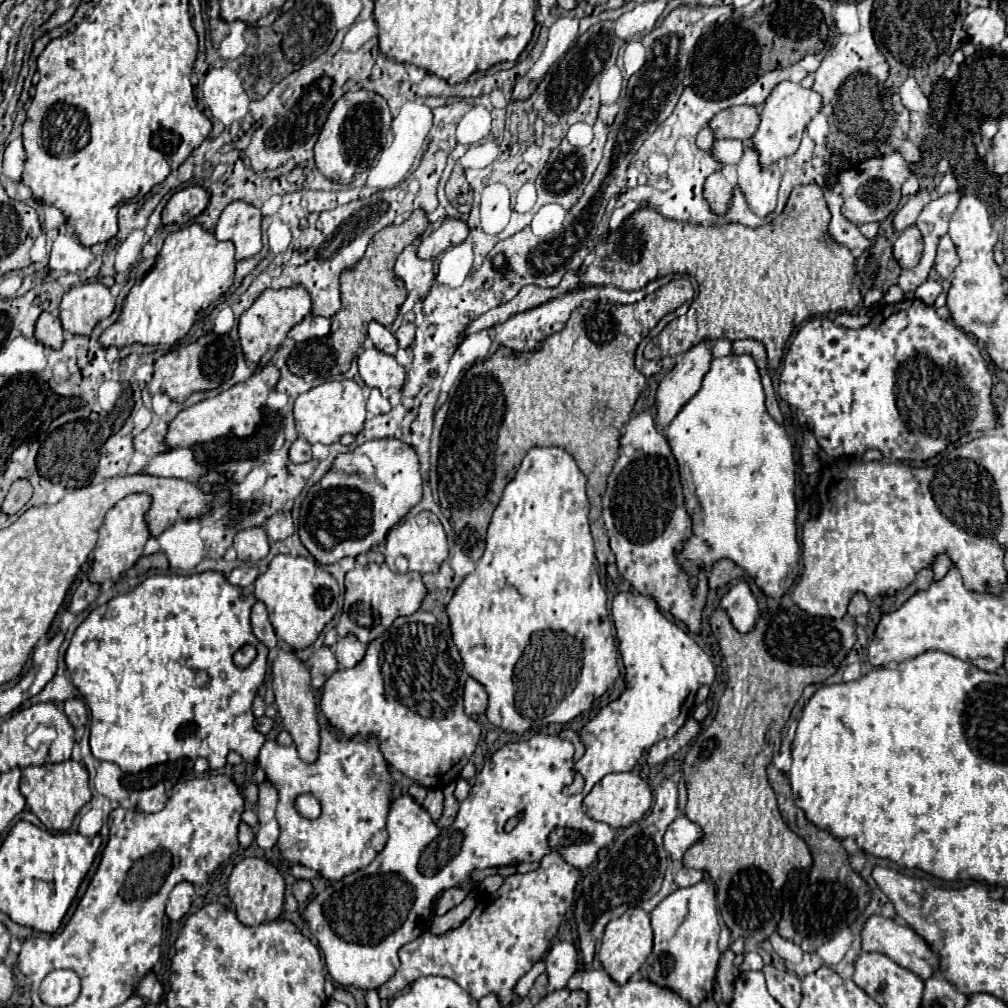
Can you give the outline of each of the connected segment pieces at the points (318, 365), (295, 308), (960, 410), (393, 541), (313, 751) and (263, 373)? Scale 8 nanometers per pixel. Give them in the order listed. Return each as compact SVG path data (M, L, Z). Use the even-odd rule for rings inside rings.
M414 210L408 220L404 220L398 226L386 226L384 230L376 232L374 238L368 244L368 250L360 262L356 262L354 268L348 268L340 276L340 286L342 286L342 308L332 316L332 330L326 336L318 348L310 348L314 344L310 342L298 342L294 350L288 356L288 370L296 376L306 376L306 374L316 374L316 378L326 380L336 374L344 374L350 368L352 358L358 354L360 346L366 340L366 328L372 320L388 326L396 320L400 306L406 300L406 288L404 284L394 276L392 268L398 258L398 254L412 244L422 232L426 230L428 220L426 212Z
M290 286L290 288L280 288L280 290L264 290L256 298L256 302L240 316L240 344L246 356L248 364L258 364L266 354L276 350L282 340L286 338L288 330L298 324L304 316L308 316L312 310L312 300L308 298L308 290L304 286Z
M918 298L912 300L902 300L898 304L892 306L884 306L880 314L876 314L872 318L872 322L860 330L848 330L842 326L836 326L830 318L814 318L810 322L806 322L796 336L792 338L792 344L786 352L784 358L784 368L780 374L780 386L778 386L778 394L784 402L788 402L790 406L796 408L796 416L798 416L798 424L802 430L812 430L820 448L832 456L832 458L840 458L840 456L856 456L856 454L864 454L870 448L878 448L884 458L888 460L928 460L934 454L942 452L950 442L960 440L962 436L968 436L972 432L986 432L986 430L994 430L1000 422L1000 414L996 412L996 406L990 398L992 394L992 376L988 372L986 360L980 352L980 346L976 342L976 338L972 334L966 334L964 330L960 330L950 318L942 320L936 310L928 304L924 304Z
M420 512L416 516L406 516L400 524L396 524L388 536L386 536L386 564L396 572L396 560L402 556L408 560L408 570L426 574L426 572L438 572L440 564L448 556L448 544L446 544L446 534L440 524L440 520L432 512Z
M278 648L278 654L272 662L272 690L276 694L276 706L278 706L278 714L282 718L284 730L290 732L290 736L294 738L300 758L304 762L314 762L318 754L318 744L320 744L320 736L318 736L320 726L316 716L318 712L316 712L316 702L310 686L310 674L304 662L298 660L292 648Z
M264 366L260 372L252 374L248 380L244 380L240 384L234 384L226 392L184 408L168 424L168 434L164 438L164 442L168 442L168 450L190 448L198 442L210 442L210 440L216 440L222 436L238 436L238 438L250 436L254 432L256 424L260 422L260 408L264 406L268 394L274 390L278 378L280 378L280 372L276 366Z

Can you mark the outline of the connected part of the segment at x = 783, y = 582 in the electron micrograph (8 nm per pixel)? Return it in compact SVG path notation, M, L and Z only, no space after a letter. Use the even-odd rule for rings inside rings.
M730 354L730 356L724 356L724 358L714 358L712 360L712 366L710 366L710 372L704 376L704 382L702 382L702 388L686 402L686 406L678 412L678 416L670 422L668 430L664 430L670 446L672 446L672 452L674 452L674 458L678 462L678 468L680 468L680 480L682 480L682 488L684 488L684 496L686 496L686 510L688 514L692 516L692 538L684 544L682 552L678 554L680 562L682 564L688 564L688 572L694 574L694 570L698 566L712 566L716 560L720 558L730 558L734 560L742 570L746 570L750 574L750 578L756 580L756 586L764 590L766 596L770 598L780 598L790 586L792 582L796 580L798 576L798 558L800 558L800 548L798 548L798 540L796 540L796 502L794 502L794 486L796 486L796 476L794 476L794 456L792 456L792 444L788 440L788 434L784 430L782 424L778 424L768 412L766 412L766 406L764 406L764 390L762 390L762 384L760 384L760 374L758 374L758 368L752 360L752 356L748 354L742 354L742 356L736 356L736 354Z

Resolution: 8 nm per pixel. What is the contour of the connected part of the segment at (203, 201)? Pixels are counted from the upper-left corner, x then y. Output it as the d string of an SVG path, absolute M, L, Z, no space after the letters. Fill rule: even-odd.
M188 186L184 190L178 190L166 204L162 212L162 222L184 226L192 218L196 218L206 204L208 204L208 190L204 190L202 186Z

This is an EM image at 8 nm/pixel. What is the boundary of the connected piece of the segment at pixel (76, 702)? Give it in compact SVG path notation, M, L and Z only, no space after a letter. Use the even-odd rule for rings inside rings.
M70 698L64 702L64 712L68 716L68 720L72 722L74 728L78 726L84 726L86 720L88 720L88 710L86 710L86 704L80 700L80 698Z

